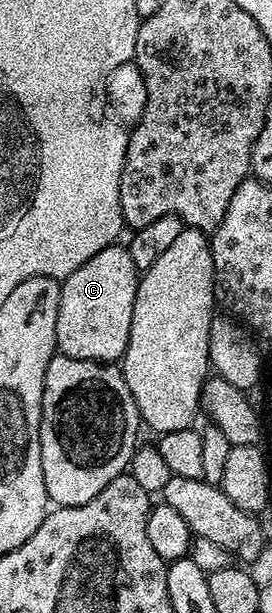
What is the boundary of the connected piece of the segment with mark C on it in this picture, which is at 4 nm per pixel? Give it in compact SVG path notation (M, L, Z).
M112 243L98 249L93 259L81 263L77 271L62 278L55 332L58 352L64 357L86 361L118 362L129 343L129 327L140 276L129 249Z

